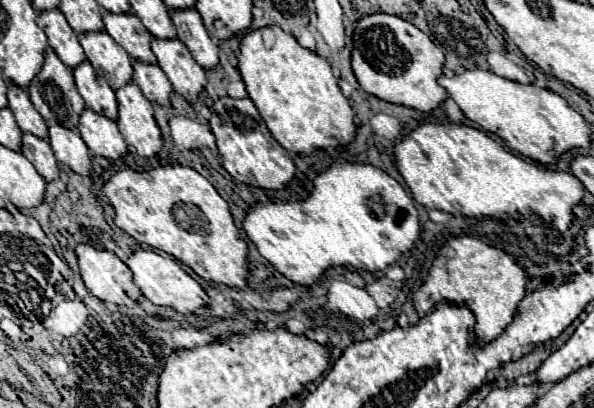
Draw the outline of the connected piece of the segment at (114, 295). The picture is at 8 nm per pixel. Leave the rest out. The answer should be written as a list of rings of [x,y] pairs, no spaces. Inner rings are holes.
[[[89,244],[77,246],[77,258],[85,288],[103,302],[135,306],[141,290],[133,284],[131,270],[113,252],[97,250]]]

